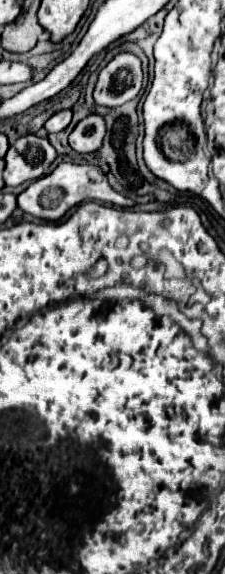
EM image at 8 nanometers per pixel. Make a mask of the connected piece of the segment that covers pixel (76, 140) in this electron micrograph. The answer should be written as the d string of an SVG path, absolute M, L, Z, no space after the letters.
M89 114L73 128L73 132L69 134L69 144L81 154L95 152L101 148L105 132L105 118L101 114Z

